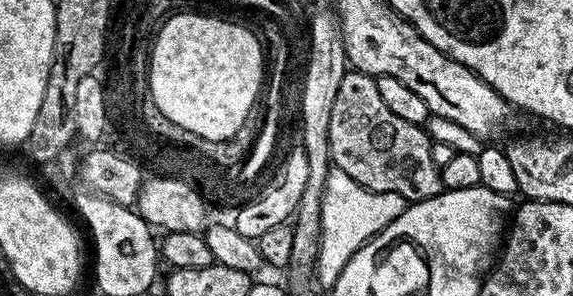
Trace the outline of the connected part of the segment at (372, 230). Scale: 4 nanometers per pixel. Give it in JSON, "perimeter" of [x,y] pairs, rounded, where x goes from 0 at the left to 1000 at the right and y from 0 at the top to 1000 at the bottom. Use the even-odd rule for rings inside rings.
{"perimeter":[[[585,561],[574,564],[572,598],[565,618],[558,791],[565,804],[586,797],[585,902],[600,905],[618,855],[640,811],[658,797],[675,757],[688,750],[688,736],[695,736],[695,723],[702,723],[707,699],[709,679],[698,659],[639,642],[630,622],[618,615],[611,588],[597,588],[597,574],[590,574]]]}

